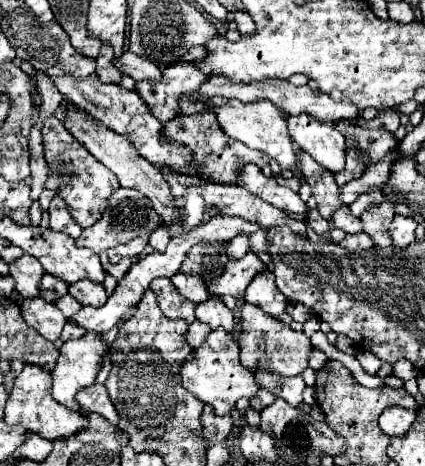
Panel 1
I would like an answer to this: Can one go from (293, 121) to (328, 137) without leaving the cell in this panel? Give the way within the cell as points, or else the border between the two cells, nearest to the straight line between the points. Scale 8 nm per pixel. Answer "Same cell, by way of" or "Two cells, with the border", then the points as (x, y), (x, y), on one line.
Same cell, by way of (295, 131)

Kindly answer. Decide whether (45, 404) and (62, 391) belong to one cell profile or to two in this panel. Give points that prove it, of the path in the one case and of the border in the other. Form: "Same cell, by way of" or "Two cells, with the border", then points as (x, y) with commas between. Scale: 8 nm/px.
Two cells, with the border (52, 373), (53, 386), (51, 395), (54, 397), (54, 400), (56, 400), (56, 402), (59, 402), (60, 404), (63, 404), (66, 408), (81, 411)

